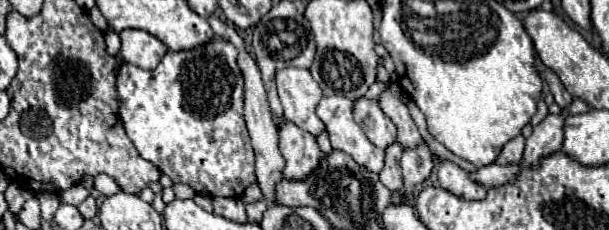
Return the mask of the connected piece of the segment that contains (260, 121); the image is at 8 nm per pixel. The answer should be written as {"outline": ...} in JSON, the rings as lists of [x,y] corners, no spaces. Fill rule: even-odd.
{"outline":[[[215,16],[209,18],[209,24],[211,24],[211,28],[213,28],[215,34],[223,34],[223,38],[227,38],[229,42],[233,42],[237,46],[237,50],[239,50],[239,68],[243,70],[243,78],[245,78],[245,122],[247,122],[247,130],[249,130],[249,136],[251,136],[253,150],[255,150],[257,184],[259,184],[265,200],[269,204],[275,204],[277,202],[277,198],[275,198],[275,186],[283,178],[285,160],[283,160],[283,154],[279,150],[279,132],[277,132],[277,126],[275,126],[275,122],[271,118],[271,112],[269,112],[269,102],[267,102],[267,94],[265,94],[265,88],[263,88],[263,82],[261,82],[259,68],[257,68],[255,60],[245,52],[243,40],[241,40],[241,36],[237,34],[237,30],[231,24],[221,22]]]}

